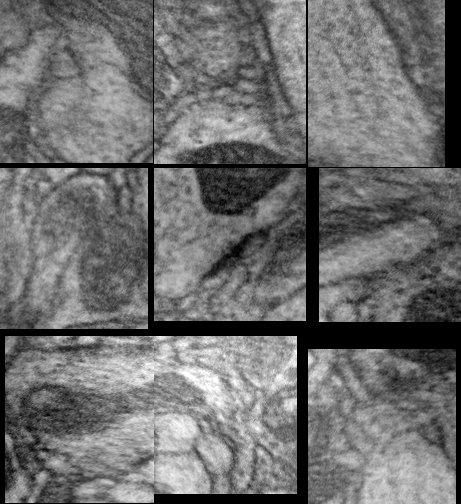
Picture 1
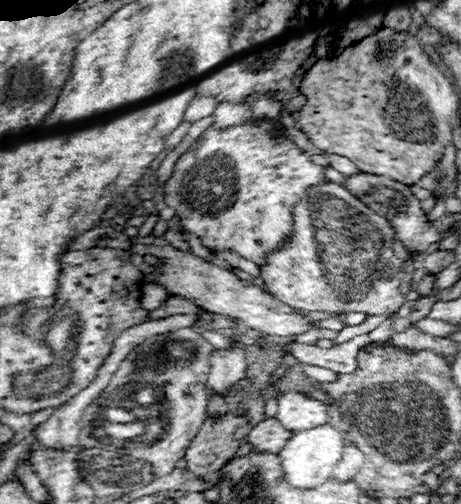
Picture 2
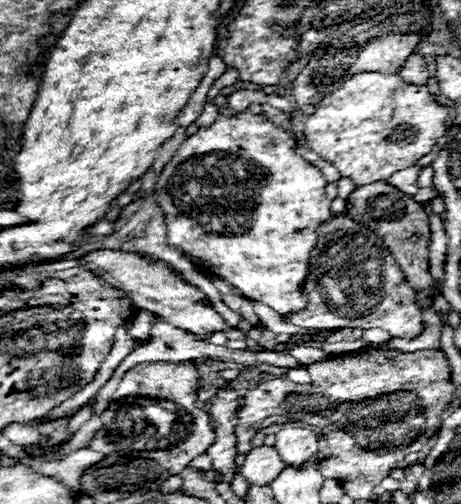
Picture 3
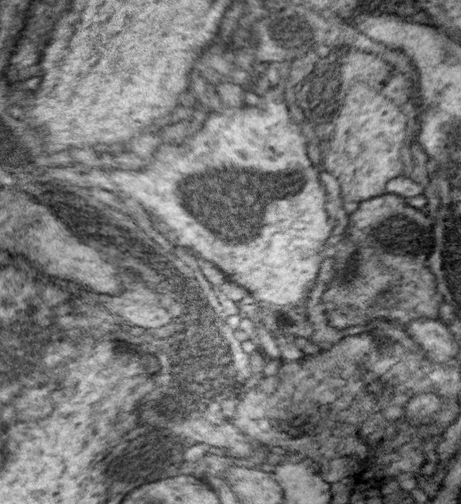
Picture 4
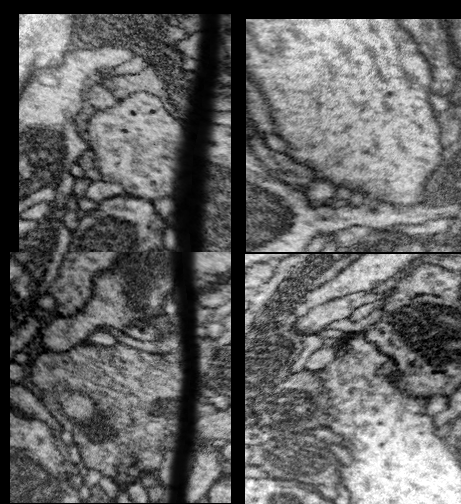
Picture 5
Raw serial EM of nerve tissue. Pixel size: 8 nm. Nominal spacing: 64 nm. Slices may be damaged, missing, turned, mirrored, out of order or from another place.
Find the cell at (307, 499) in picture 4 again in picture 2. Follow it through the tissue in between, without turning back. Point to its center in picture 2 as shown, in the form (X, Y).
(297, 413)

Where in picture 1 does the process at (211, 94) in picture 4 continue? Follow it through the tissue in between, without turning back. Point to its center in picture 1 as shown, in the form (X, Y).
(237, 99)

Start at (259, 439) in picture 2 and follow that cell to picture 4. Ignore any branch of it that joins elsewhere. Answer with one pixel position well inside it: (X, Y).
(257, 493)

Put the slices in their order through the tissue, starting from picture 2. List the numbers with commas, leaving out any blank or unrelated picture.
2, 3, 1, 5, 4

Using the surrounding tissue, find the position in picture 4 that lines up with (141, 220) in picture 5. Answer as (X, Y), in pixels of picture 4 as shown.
(368, 215)

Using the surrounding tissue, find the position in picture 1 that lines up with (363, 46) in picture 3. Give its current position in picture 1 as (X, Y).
(114, 37)

